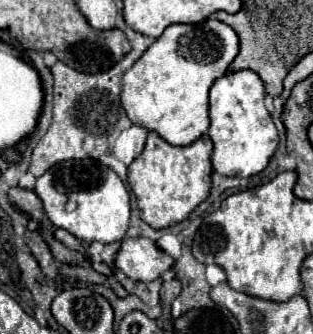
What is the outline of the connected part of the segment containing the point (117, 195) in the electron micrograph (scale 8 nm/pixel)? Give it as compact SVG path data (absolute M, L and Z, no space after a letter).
M61 161L37 179L35 193L41 197L49 221L81 241L113 243L121 241L127 233L129 193L119 175L99 161Z

